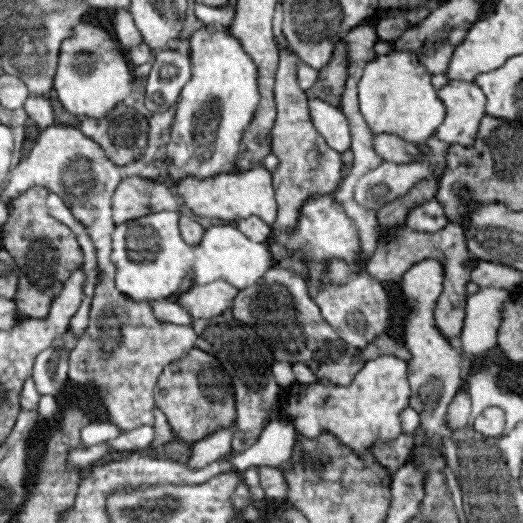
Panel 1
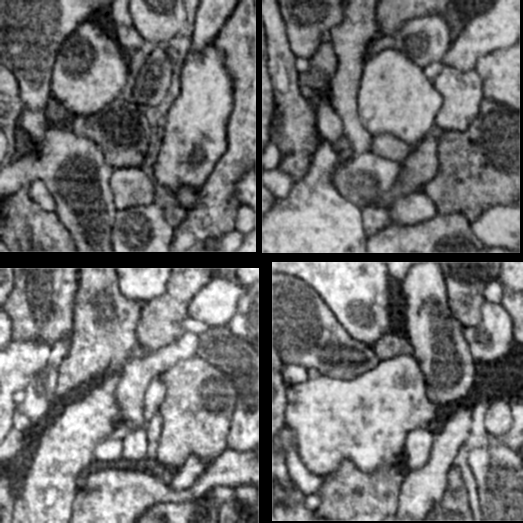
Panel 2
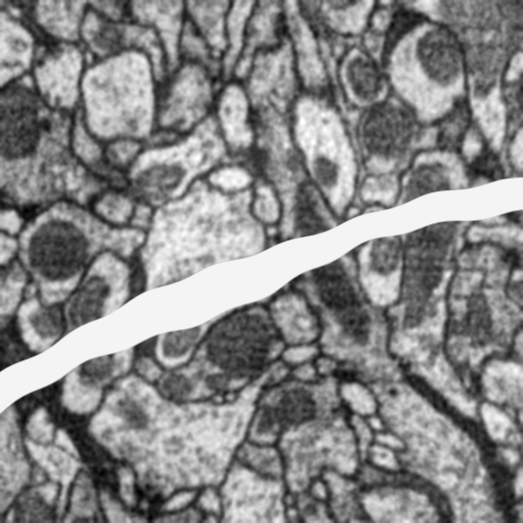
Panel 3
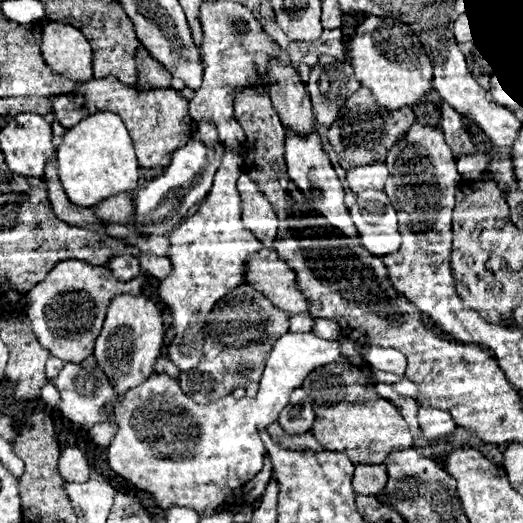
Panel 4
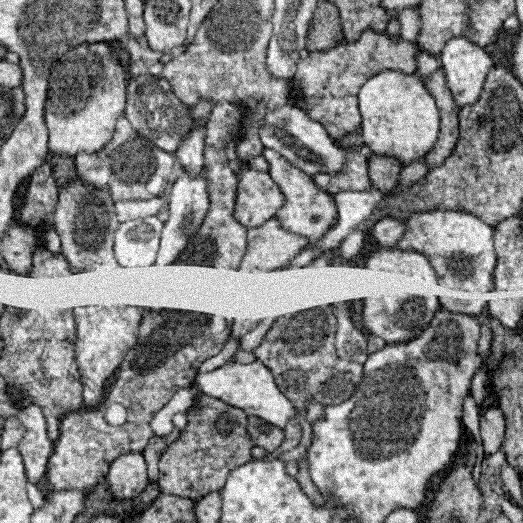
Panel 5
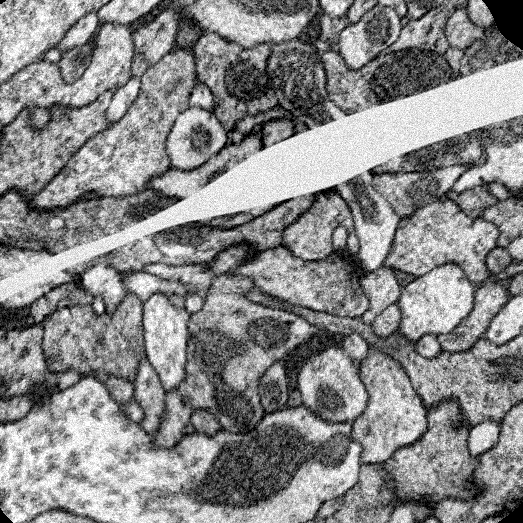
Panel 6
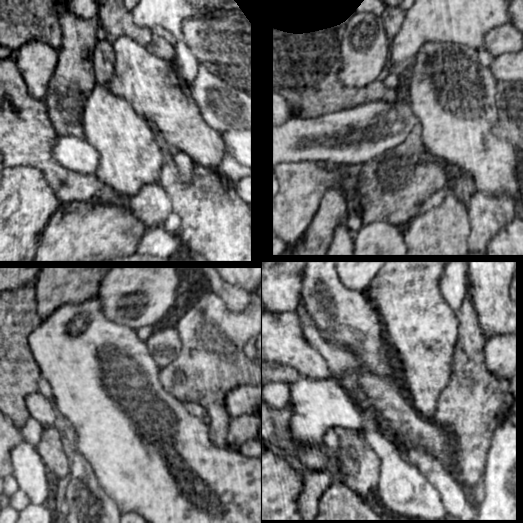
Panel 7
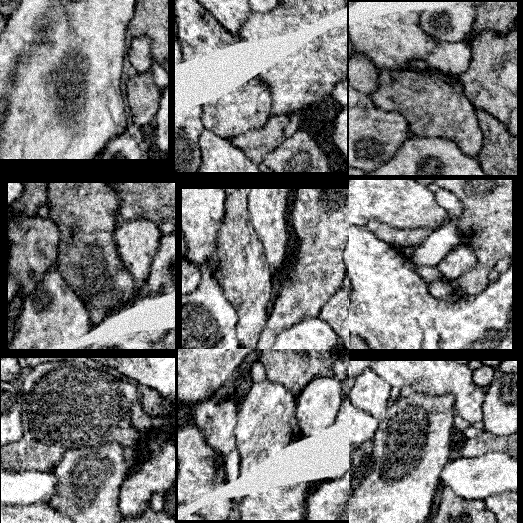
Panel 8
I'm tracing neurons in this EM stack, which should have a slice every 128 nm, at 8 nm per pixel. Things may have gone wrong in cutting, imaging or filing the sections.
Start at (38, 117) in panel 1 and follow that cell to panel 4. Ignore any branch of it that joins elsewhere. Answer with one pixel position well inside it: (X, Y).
(454, 132)

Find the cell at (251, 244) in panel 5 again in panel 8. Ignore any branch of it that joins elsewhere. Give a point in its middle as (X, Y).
(301, 65)

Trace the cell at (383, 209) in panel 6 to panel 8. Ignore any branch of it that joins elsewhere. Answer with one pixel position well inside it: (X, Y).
(493, 473)

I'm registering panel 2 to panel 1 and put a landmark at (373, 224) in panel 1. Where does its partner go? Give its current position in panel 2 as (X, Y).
(369, 215)

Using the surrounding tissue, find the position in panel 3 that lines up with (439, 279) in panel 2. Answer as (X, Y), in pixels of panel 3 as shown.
(86, 266)

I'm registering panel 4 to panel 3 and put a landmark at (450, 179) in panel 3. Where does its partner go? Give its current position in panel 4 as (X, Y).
(433, 137)

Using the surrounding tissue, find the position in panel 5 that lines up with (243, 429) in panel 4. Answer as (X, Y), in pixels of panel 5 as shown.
(318, 431)

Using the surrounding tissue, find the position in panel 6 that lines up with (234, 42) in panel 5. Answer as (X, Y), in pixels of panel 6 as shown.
(396, 89)

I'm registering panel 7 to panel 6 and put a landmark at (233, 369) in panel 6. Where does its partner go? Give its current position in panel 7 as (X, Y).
(201, 355)

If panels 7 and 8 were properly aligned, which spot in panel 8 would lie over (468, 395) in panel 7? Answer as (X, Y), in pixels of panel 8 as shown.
(244, 240)

